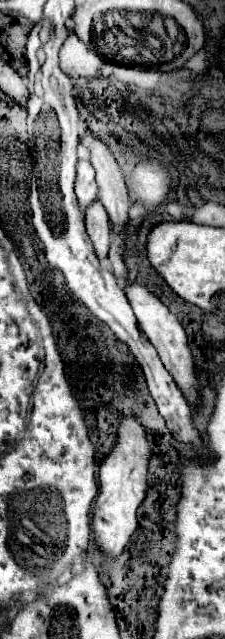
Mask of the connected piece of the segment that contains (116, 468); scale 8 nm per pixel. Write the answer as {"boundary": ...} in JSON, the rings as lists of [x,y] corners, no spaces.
{"boundary":[[[126,416],[118,426],[118,438],[112,444],[110,454],[104,458],[100,466],[100,494],[94,504],[94,542],[110,558],[116,558],[122,552],[132,532],[138,528],[136,508],[142,504],[146,496],[148,460],[150,444],[146,438],[146,428],[134,416]]]}

